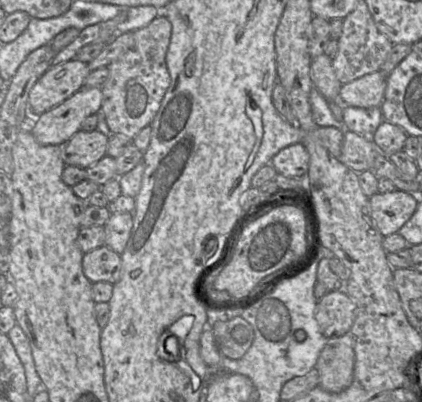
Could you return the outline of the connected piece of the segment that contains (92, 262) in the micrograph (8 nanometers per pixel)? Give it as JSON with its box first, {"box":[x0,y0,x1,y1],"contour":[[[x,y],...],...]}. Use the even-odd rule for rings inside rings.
{"box":[82,245,122,284],"contour":[[[106,245],[85,253],[82,268],[92,283],[106,281],[115,284],[122,277],[121,256]]]}

